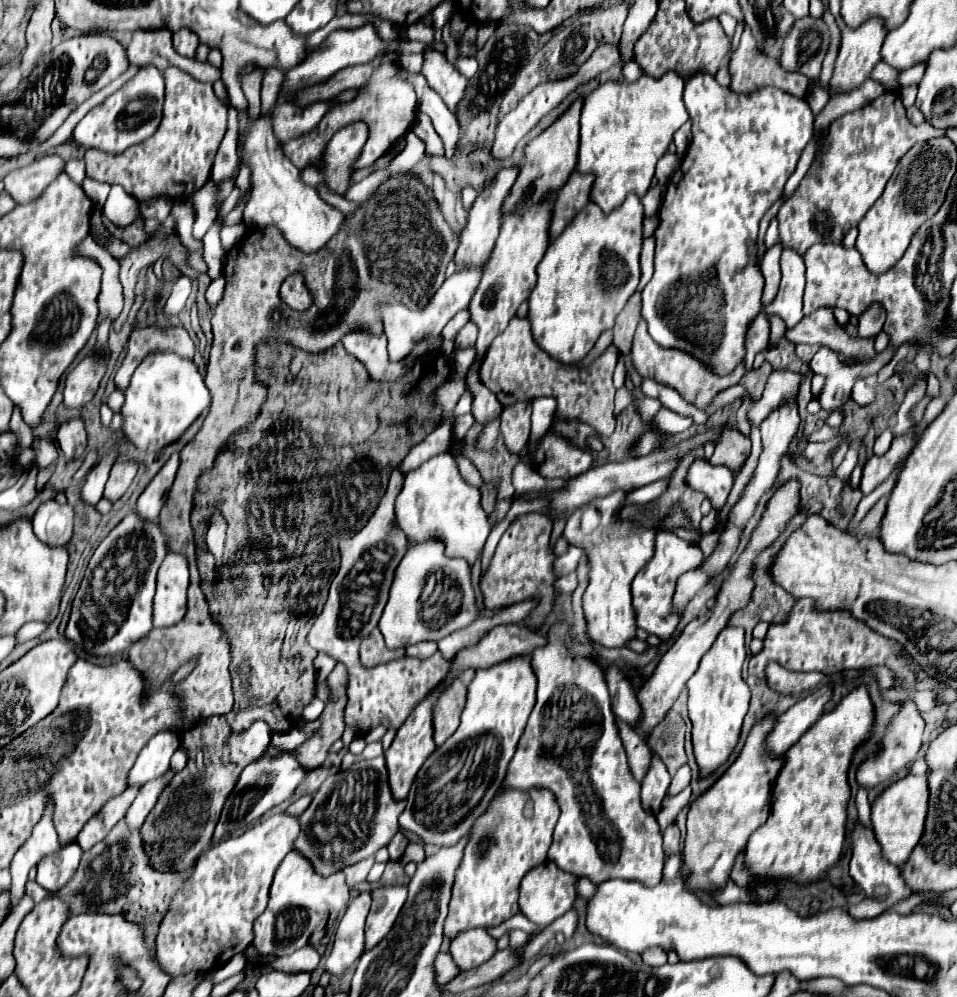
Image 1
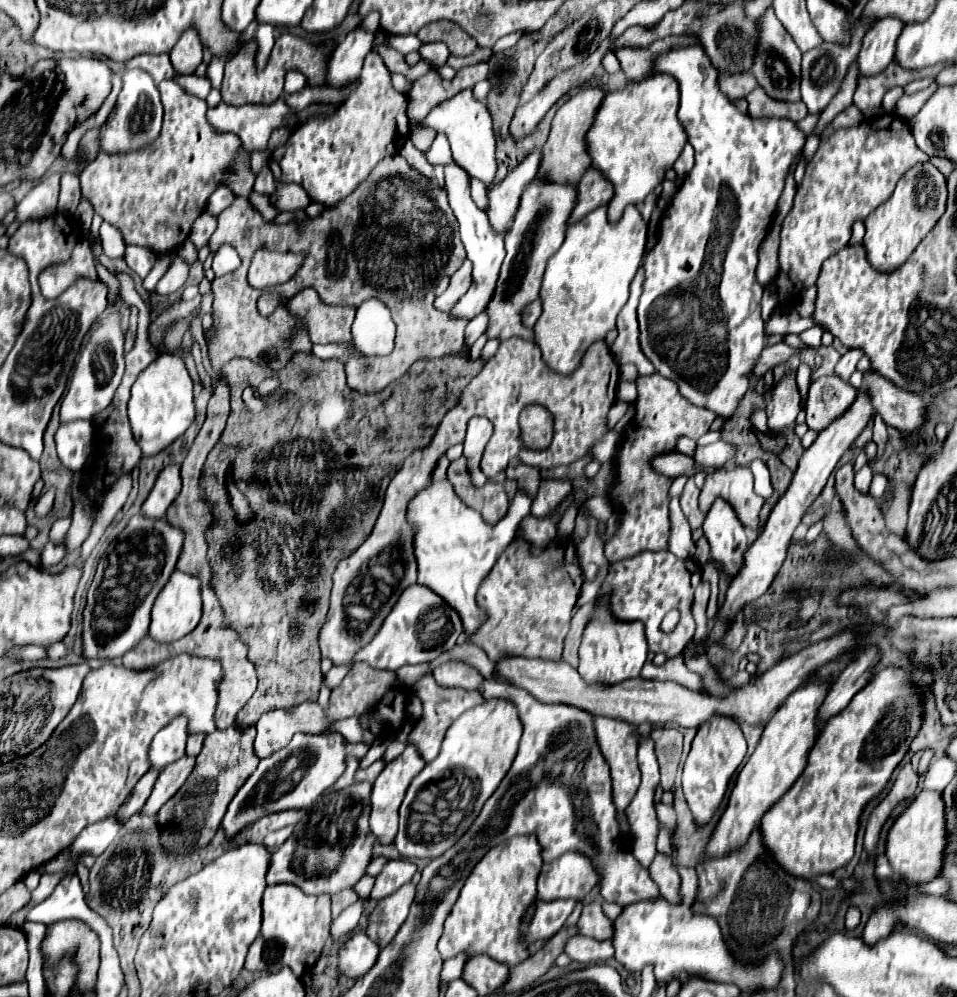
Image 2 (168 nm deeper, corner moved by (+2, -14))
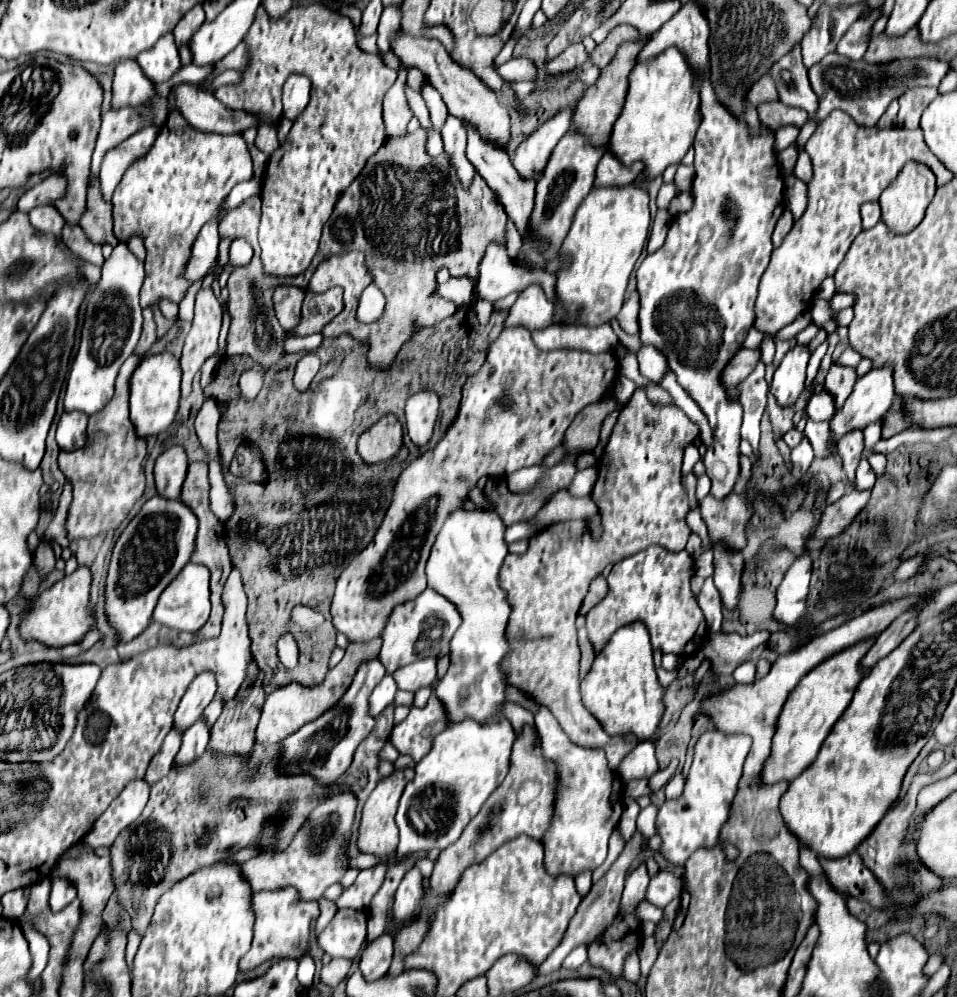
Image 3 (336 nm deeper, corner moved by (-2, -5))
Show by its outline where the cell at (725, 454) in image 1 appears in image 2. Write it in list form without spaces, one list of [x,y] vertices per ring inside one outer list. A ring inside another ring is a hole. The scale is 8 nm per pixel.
[[[720,467],[706,477],[706,483],[700,493],[700,509],[708,511],[716,497],[724,497],[736,513],[744,527],[756,529],[758,511],[764,505],[764,499],[754,493],[754,477],[748,467]]]

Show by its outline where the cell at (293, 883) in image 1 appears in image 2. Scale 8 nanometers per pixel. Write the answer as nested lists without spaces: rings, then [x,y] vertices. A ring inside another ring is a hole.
[[[290,883],[268,885],[262,897],[262,911],[264,915],[262,915],[260,939],[252,943],[244,969],[276,973],[282,967],[290,967],[298,977],[312,971],[312,967],[322,955],[326,939],[330,937],[330,925],[332,925],[330,895],[306,895],[300,887]]]

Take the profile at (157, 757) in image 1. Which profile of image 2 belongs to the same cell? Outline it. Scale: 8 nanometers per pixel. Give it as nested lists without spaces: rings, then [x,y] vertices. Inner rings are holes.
[[[176,717],[164,729],[160,729],[148,751],[150,769],[162,771],[176,759],[182,759],[186,739],[188,739],[188,735],[186,735],[186,719],[184,717]]]

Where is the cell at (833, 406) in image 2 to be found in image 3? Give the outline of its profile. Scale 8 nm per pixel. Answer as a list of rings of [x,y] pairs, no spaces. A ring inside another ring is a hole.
[[[818,390],[808,406],[806,406],[806,416],[814,422],[824,422],[824,420],[832,420],[834,416],[834,406],[832,406],[832,396],[826,390]]]

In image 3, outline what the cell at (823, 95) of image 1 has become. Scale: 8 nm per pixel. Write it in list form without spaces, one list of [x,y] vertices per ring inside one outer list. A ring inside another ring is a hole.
[[[804,150],[798,154],[798,162],[796,162],[794,168],[794,176],[803,180],[806,184],[808,184],[813,177],[812,162],[810,162],[810,158],[808,158],[808,154],[806,154]]]

